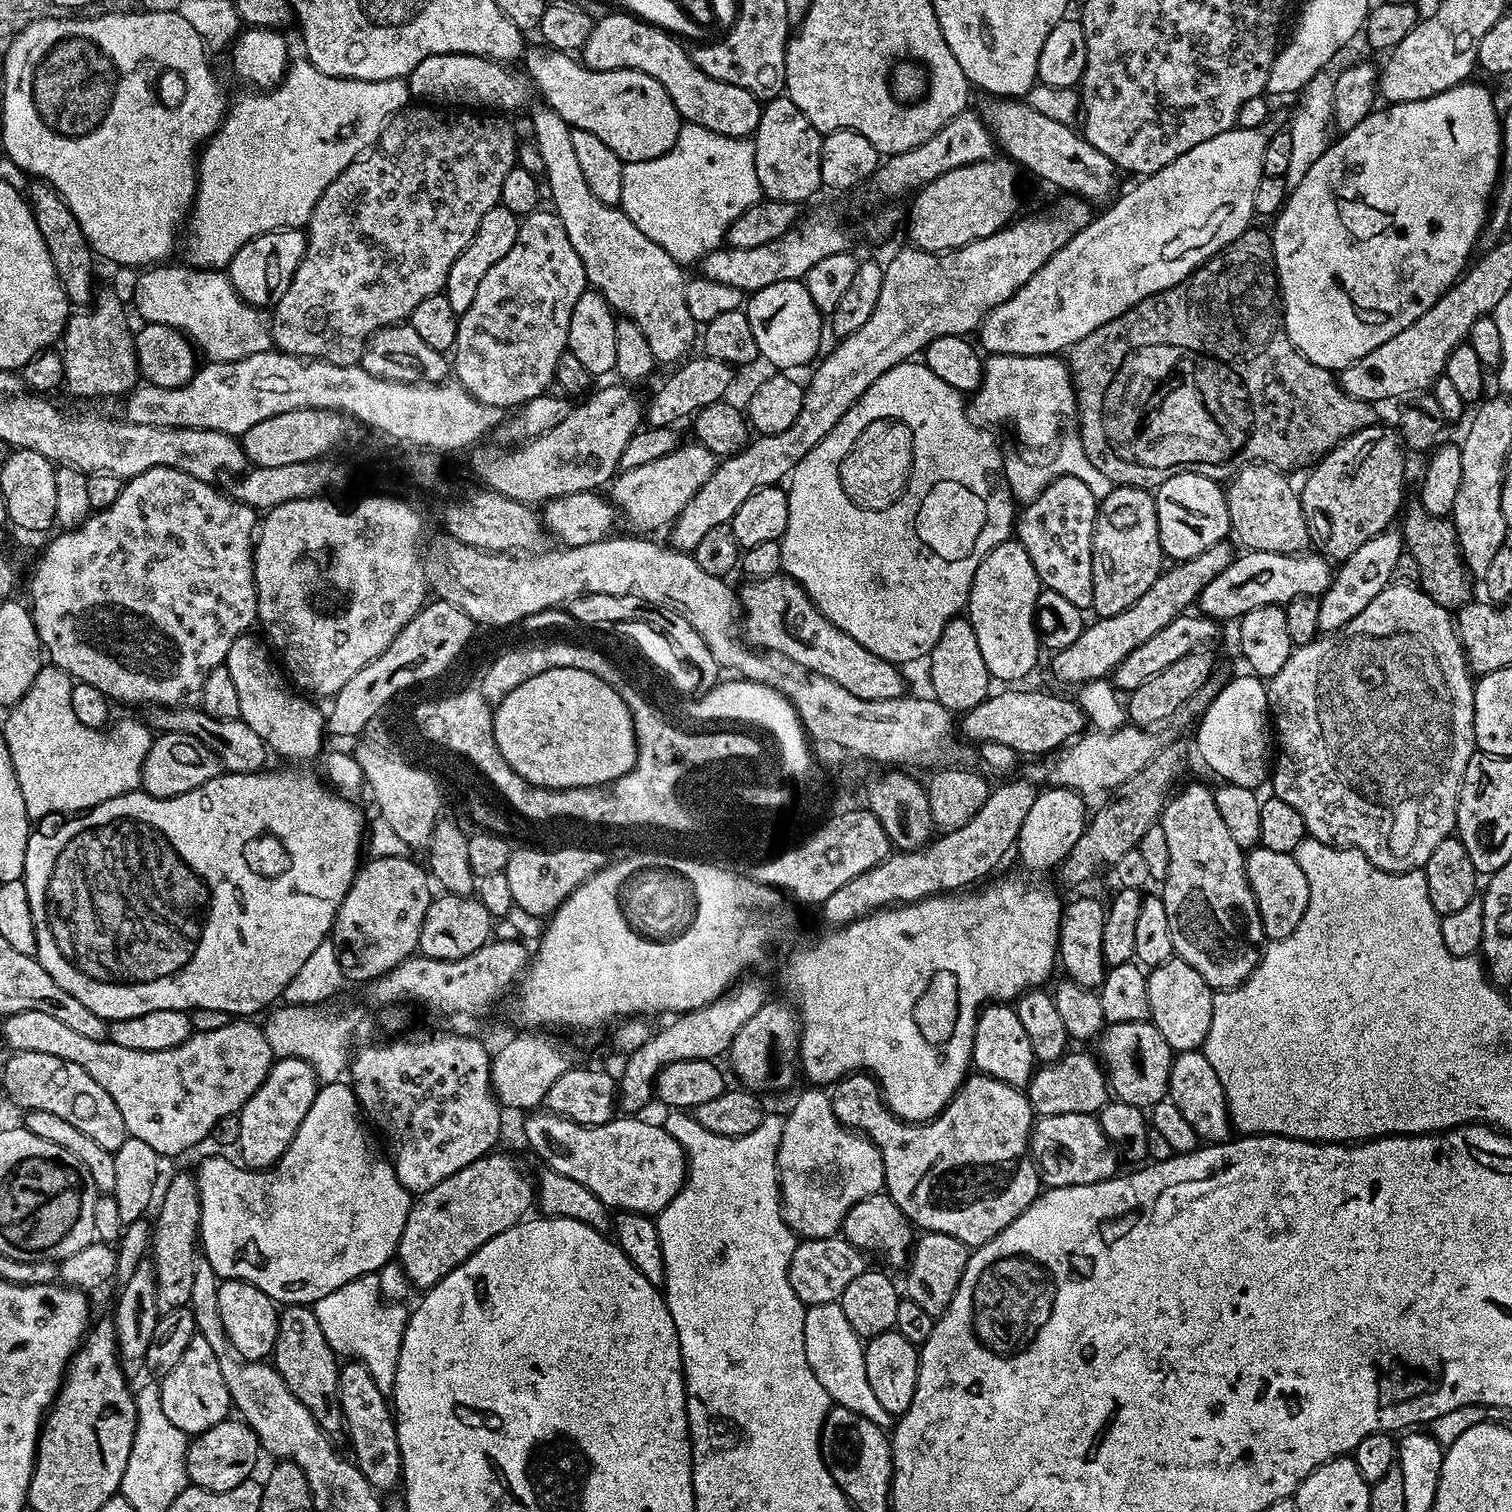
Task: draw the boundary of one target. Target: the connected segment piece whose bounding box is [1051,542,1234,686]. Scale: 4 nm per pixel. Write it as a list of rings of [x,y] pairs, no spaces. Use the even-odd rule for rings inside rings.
[[[1228,542],[1215,544],[1210,546],[1210,550],[1202,550],[1202,554],[1194,558],[1173,563],[1169,572],[1168,569],[1161,571],[1158,579],[1150,586],[1150,590],[1146,590],[1146,594],[1142,594],[1142,598],[1138,598],[1134,606],[1122,610],[1122,614],[1093,619],[1093,624],[1091,621],[1085,626],[1074,643],[1051,657],[1053,678],[1060,684],[1079,686],[1091,680],[1111,677],[1112,671],[1135,648],[1142,646],[1146,638],[1158,634],[1158,630],[1165,628],[1173,618],[1185,615],[1191,609],[1188,607],[1191,604],[1193,607],[1197,603],[1200,591],[1219,572],[1226,570],[1226,566],[1230,566],[1234,558],[1234,551],[1232,552],[1230,545]]]

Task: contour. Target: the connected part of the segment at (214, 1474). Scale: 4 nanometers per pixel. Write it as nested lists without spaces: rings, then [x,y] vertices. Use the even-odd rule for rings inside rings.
[[[229,1418],[218,1422],[218,1426],[210,1426],[210,1430],[197,1432],[189,1439],[186,1454],[186,1470],[188,1479],[197,1488],[205,1488],[211,1492],[234,1490],[242,1482],[253,1475],[256,1463],[262,1457],[260,1440],[249,1424],[239,1418]]]

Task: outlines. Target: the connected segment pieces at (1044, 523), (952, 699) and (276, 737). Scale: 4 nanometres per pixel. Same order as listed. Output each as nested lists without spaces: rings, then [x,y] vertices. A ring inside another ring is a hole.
[[[1059,476],[1052,478],[1045,489],[1030,503],[1023,505],[1022,511],[1019,513],[1018,519],[1014,524],[1014,536],[1015,539],[1019,540],[1020,544],[1026,550],[1026,554],[1030,554],[1030,562],[1034,562],[1034,570],[1038,574],[1041,585],[1044,588],[1054,590],[1058,594],[1062,594],[1062,598],[1066,598],[1069,602],[1074,602],[1074,606],[1078,606],[1082,610],[1091,609],[1092,599],[1094,598],[1094,574],[1092,573],[1092,527],[1096,521],[1096,510],[1098,507],[1098,499],[1090,494],[1090,487],[1086,486],[1085,482],[1080,482],[1078,478]]]
[[[953,618],[942,630],[934,646],[928,664],[928,676],[932,679],[931,695],[953,714],[969,712],[990,695],[990,677],[988,667],[982,659],[982,650],[978,650],[978,638],[967,618]]]
[[[252,634],[238,637],[223,663],[234,682],[234,690],[238,690],[239,719],[244,720],[246,726],[254,730],[254,734],[261,736],[275,755],[277,752],[292,760],[312,760],[317,755],[317,759],[322,752],[320,743],[326,740],[325,713],[319,712],[308,701],[311,699],[307,695],[298,694],[295,687],[286,683],[285,673],[278,667],[269,645],[263,639],[260,640],[255,640]]]

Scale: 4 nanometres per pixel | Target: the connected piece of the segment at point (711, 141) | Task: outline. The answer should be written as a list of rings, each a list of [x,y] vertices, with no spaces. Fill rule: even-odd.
[[[681,123],[671,152],[653,160],[625,163],[619,207],[631,218],[634,226],[646,234],[646,238],[658,242],[658,246],[662,246],[662,250],[666,250],[666,254],[670,254],[677,264],[695,265],[707,252],[721,247],[734,218],[762,198],[754,162],[755,153],[756,146],[751,139],[714,134],[697,124]]]

